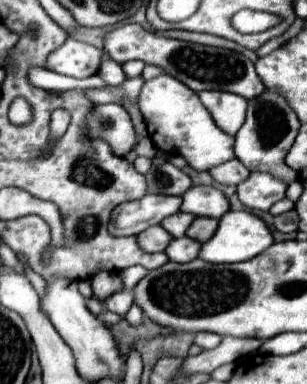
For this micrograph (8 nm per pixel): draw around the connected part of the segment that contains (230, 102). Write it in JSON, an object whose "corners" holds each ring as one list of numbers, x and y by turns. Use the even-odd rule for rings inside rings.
{"corners":[[200,92,200,100,222,132,234,136,242,128,248,108,248,102,242,96,228,92]]}

